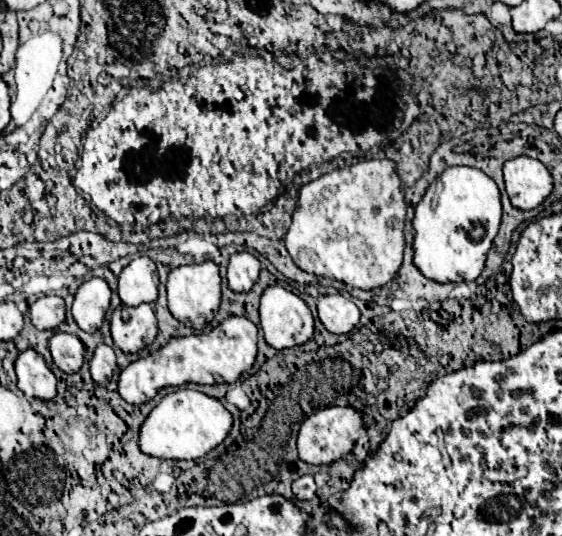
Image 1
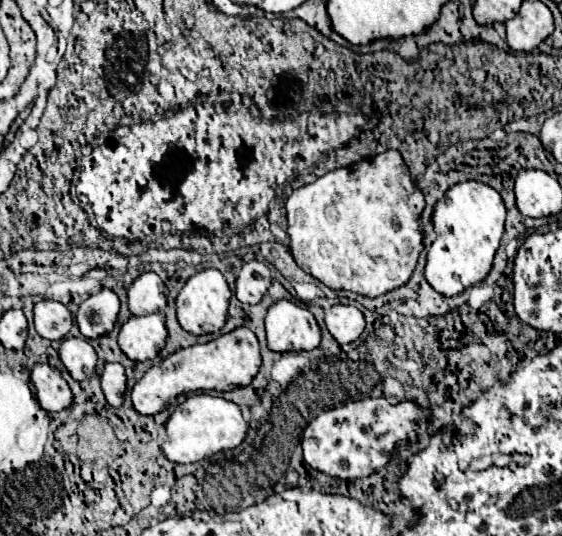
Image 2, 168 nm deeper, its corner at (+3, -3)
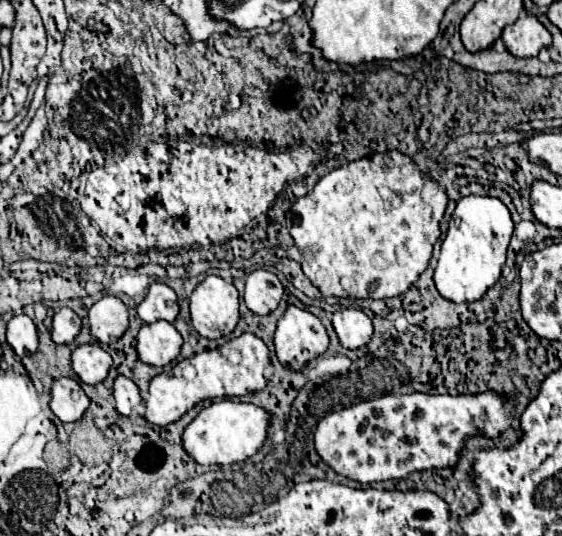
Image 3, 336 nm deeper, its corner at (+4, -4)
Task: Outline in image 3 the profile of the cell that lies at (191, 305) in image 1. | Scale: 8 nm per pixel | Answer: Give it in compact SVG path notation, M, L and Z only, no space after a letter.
M208 275L190 295L190 317L194 329L206 339L218 339L234 331L238 313L238 291L218 275Z

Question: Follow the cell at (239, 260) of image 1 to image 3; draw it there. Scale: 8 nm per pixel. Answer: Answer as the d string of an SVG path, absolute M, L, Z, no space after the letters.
M264 269L252 271L246 277L246 289L244 289L244 301L246 307L256 315L268 315L274 311L282 299L284 287L280 279Z

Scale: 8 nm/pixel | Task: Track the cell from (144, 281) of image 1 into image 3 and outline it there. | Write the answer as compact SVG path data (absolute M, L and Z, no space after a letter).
M152 283L148 287L146 297L136 307L136 311L138 311L138 317L144 323L152 323L152 321L158 321L158 319L164 319L164 321L172 323L178 315L176 293L164 283Z

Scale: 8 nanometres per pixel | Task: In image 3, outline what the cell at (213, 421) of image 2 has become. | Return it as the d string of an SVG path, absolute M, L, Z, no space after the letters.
M214 401L202 409L182 433L184 451L200 465L228 465L252 457L264 443L268 429L268 413L252 403Z

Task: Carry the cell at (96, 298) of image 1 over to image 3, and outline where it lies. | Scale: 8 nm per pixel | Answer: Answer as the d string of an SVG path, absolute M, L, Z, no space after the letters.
M104 295L88 309L88 323L94 339L100 343L114 343L128 329L126 305L114 295Z

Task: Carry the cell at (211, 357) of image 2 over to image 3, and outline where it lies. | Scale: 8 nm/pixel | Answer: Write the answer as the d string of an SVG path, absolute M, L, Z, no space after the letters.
M242 333L240 337L226 341L216 349L206 349L202 353L196 353L176 363L170 371L158 373L150 381L150 389L148 389L150 395L146 401L144 419L154 425L168 425L178 421L190 407L194 407L202 399L232 397L232 395L240 397L260 391L266 387L264 367L268 363L270 363L268 347L264 345L262 339L258 339L252 333Z

